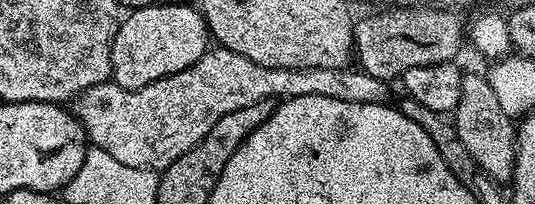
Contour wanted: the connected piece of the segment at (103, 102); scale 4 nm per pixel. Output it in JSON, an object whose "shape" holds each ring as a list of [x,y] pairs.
{"shape":[[[210,48],[193,66],[175,70],[162,80],[154,80],[154,84],[146,84],[146,88],[127,90],[111,80],[94,84],[94,88],[86,88],[81,94],[76,95],[70,109],[82,124],[92,146],[102,148],[102,152],[110,152],[114,160],[130,164],[130,168],[163,172],[167,166],[174,164],[174,160],[178,160],[178,156],[190,152],[194,144],[203,140],[206,132],[210,132],[210,128],[214,128],[214,124],[218,124],[218,120],[222,120],[226,112],[246,108],[246,104],[254,104],[267,98],[283,100],[294,96],[331,96],[333,100],[350,100],[350,104],[366,104],[384,102],[388,89],[389,83],[351,65],[342,68],[270,68],[254,64],[254,60],[238,56],[238,52]]]}

